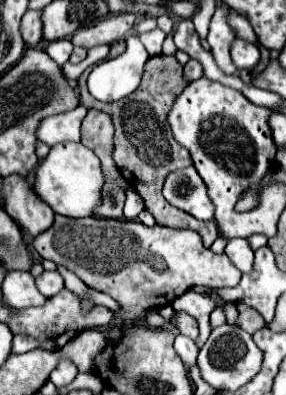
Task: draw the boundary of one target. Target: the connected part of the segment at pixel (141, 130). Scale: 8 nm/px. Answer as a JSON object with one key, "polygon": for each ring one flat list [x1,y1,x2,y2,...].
{"polygon":[[152,56,146,62,146,70,142,76,142,84,138,86,138,90,118,102,112,104,104,104,98,102,90,96,88,88,86,88,86,74,82,74,78,78,78,88,80,88,80,102,88,108,88,110,102,110,108,112,116,134,114,134,114,160,122,172,122,176,128,180,128,184,144,198,146,210,152,212,152,216,156,218,156,224,160,226,168,226,168,228,190,228,196,230,202,240,204,246,210,248,210,244,218,238,218,228,216,222,202,222,196,220,194,216,170,206,166,202,166,198,162,196,162,184,164,178,178,168,186,168,192,164,192,158,188,154,188,150,184,146,180,146,170,128,168,128,168,112,174,104,174,100,178,98,178,94,186,88,186,80,182,78,182,64,174,58,174,56]]}

